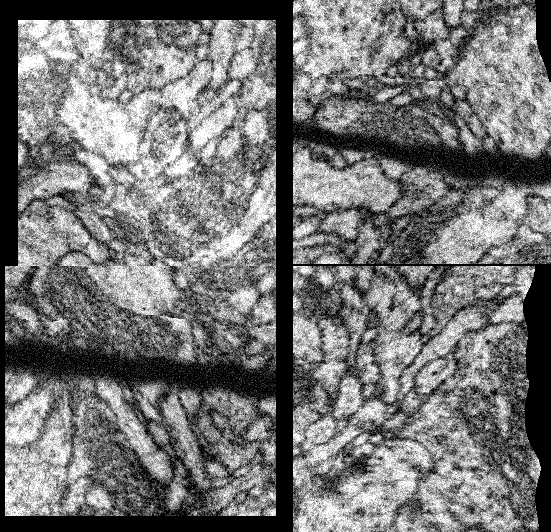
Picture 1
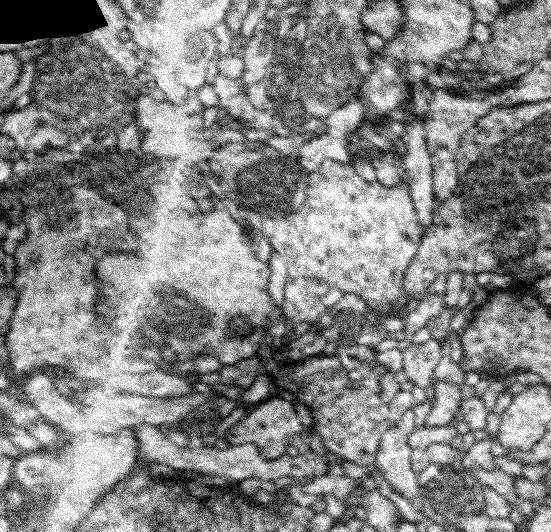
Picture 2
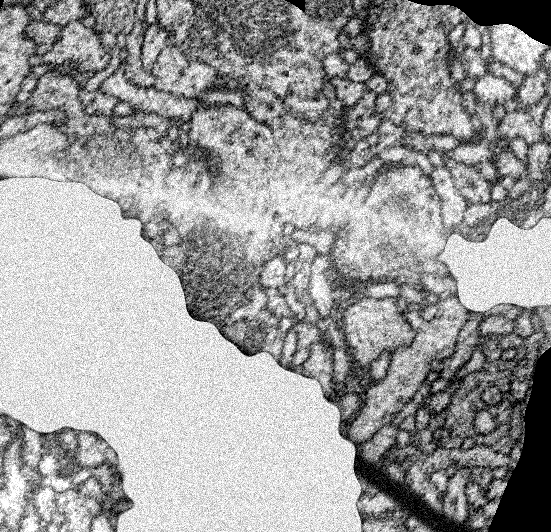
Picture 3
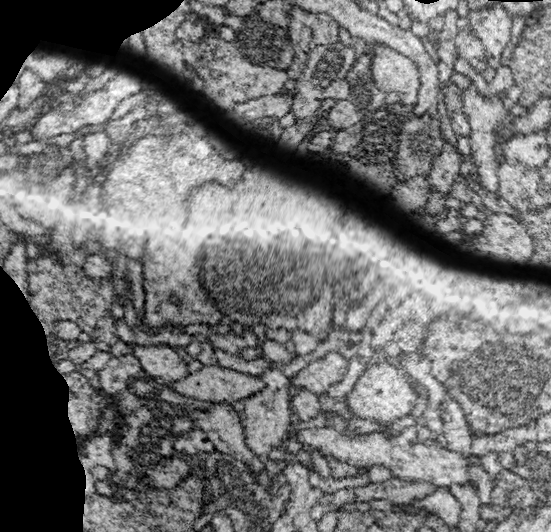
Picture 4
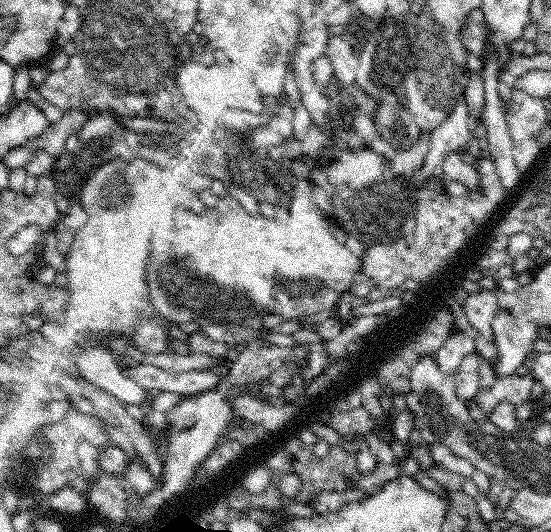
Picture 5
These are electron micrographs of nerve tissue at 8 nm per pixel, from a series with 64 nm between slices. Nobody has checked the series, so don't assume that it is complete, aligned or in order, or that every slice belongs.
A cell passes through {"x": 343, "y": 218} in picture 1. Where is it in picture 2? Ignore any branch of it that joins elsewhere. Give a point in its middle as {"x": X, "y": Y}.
{"x": 321, "y": 523}

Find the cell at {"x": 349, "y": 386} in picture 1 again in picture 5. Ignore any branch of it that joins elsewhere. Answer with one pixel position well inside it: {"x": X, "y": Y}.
{"x": 456, "y": 130}

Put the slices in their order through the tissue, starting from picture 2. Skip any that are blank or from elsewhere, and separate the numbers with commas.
2, 5, 3, 4, 1

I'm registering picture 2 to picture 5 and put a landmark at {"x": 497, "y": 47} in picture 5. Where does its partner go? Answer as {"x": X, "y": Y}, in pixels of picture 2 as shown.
{"x": 421, "y": 47}

